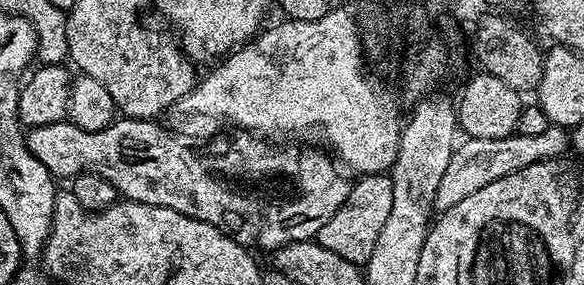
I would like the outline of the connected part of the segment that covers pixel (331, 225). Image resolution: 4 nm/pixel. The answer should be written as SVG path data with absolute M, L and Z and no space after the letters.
M371 173L358 181L361 182L352 186L343 207L323 223L315 239L327 247L327 251L335 251L335 255L343 255L343 259L363 267L375 251L375 243L383 231L383 223L387 223L387 215L391 215L391 179L383 173Z

